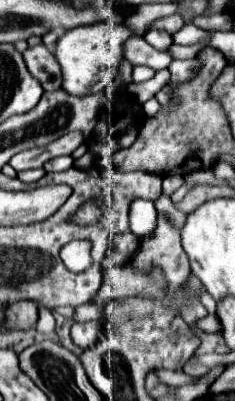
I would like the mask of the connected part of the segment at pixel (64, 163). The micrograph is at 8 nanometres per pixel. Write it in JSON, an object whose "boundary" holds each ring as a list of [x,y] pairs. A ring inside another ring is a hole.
{"boundary":[[[66,155],[66,157],[54,157],[52,161],[48,161],[48,165],[44,165],[44,169],[48,171],[48,173],[56,173],[56,171],[66,171],[66,169],[70,169],[74,165],[74,159],[70,157],[70,155]]]}

